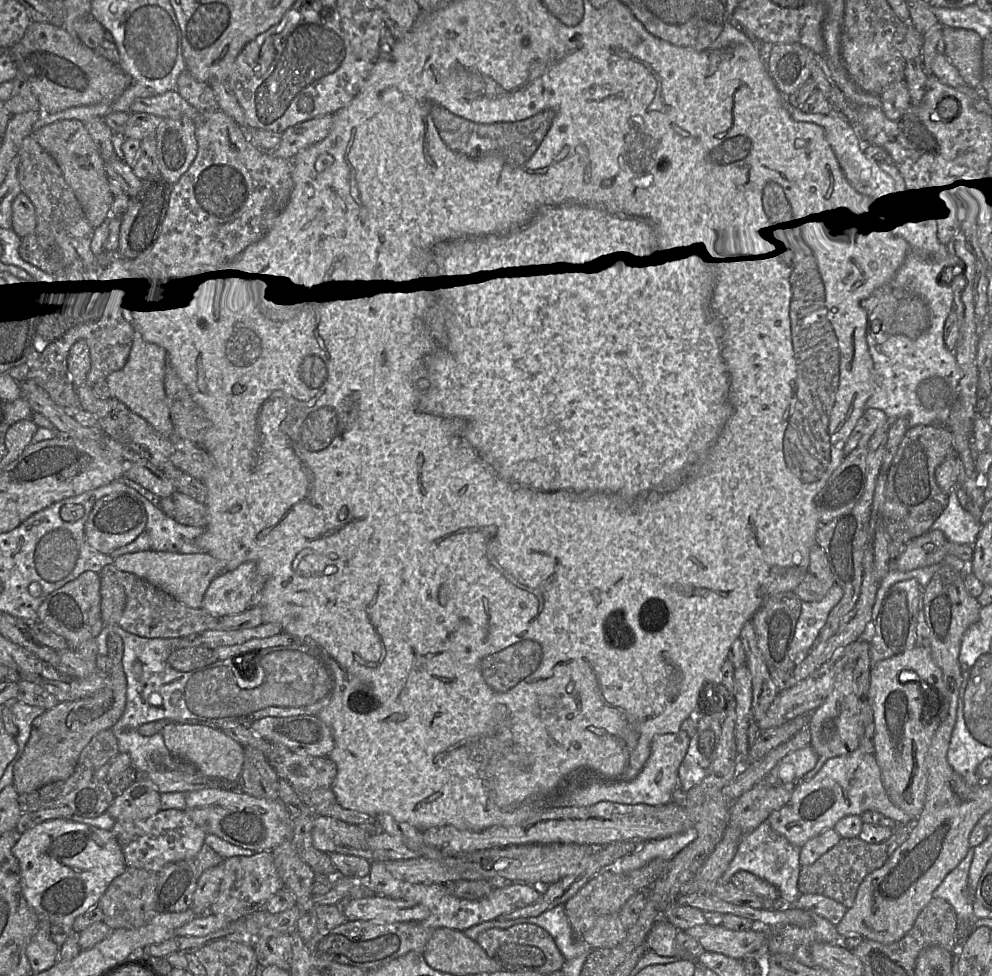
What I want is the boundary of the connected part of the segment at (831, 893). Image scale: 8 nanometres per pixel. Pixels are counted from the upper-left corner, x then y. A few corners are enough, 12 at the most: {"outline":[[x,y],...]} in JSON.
{"outline":[[842,838],[801,866],[801,894],[854,905],[864,878],[889,856],[887,841]]}

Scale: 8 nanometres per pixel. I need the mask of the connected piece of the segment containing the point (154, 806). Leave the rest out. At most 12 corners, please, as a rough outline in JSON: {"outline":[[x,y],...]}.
{"outline":[[144,776],[115,796],[116,821],[145,820],[161,810],[161,793]]}

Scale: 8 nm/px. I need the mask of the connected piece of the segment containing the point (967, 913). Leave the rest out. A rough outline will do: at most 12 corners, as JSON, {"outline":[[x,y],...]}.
{"outline":[[974,848],[933,892],[946,900],[958,920],[971,920],[973,898],[968,889]]}

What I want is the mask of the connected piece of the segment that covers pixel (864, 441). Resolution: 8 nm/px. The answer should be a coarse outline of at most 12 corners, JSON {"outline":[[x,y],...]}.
{"outline":[[866,409],[844,446],[847,456],[868,445],[888,416]]}

